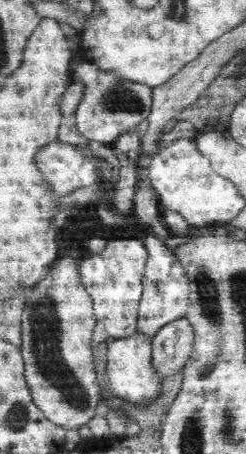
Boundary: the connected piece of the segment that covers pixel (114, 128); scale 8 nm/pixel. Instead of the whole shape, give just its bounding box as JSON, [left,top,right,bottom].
[71,51,152,146]

